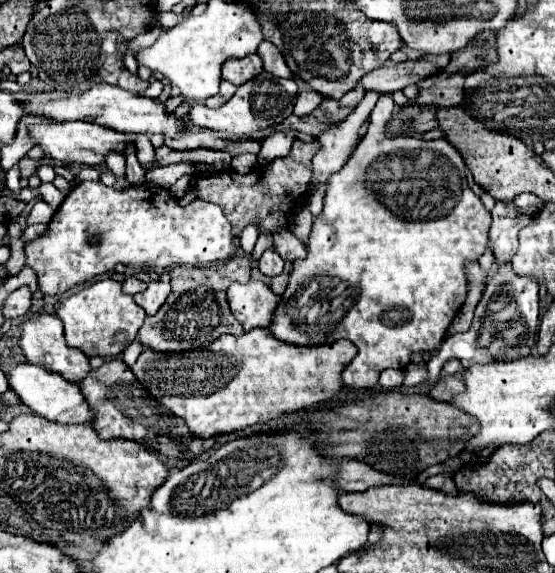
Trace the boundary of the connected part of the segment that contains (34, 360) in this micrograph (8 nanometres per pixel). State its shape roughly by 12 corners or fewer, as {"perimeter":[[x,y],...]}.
{"perimeter":[[20,318],[18,348],[30,364],[80,382],[88,356],[66,344],[62,320]]}

